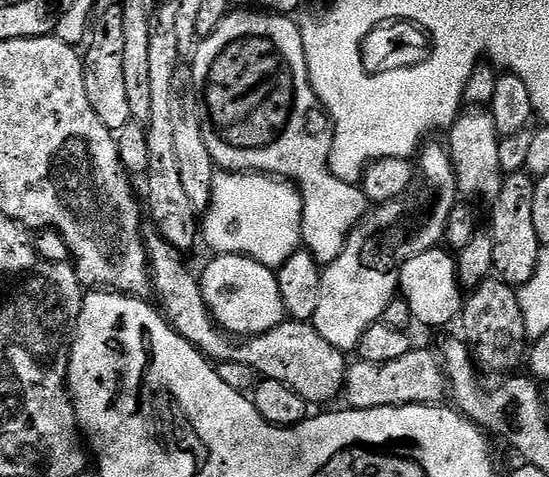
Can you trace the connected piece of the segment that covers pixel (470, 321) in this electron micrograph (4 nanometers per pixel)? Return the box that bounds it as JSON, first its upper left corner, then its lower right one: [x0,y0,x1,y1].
[458,277,530,377]

